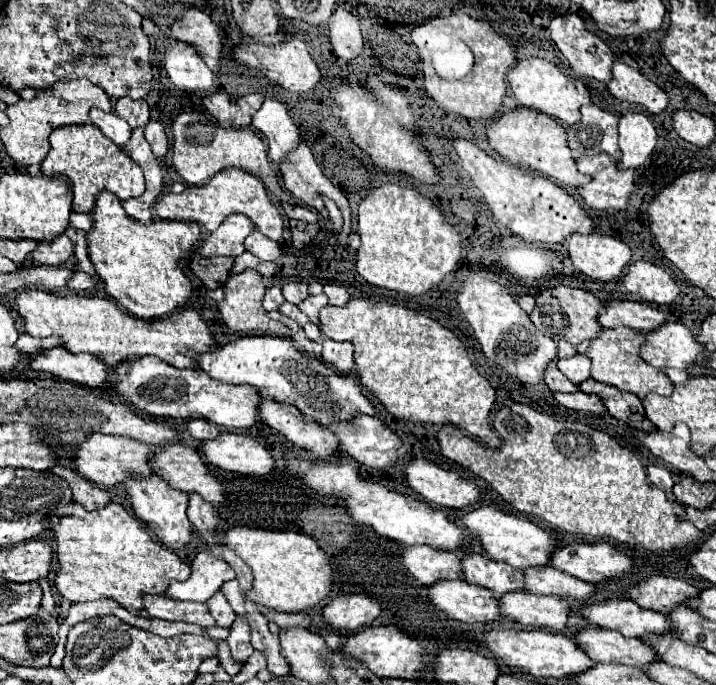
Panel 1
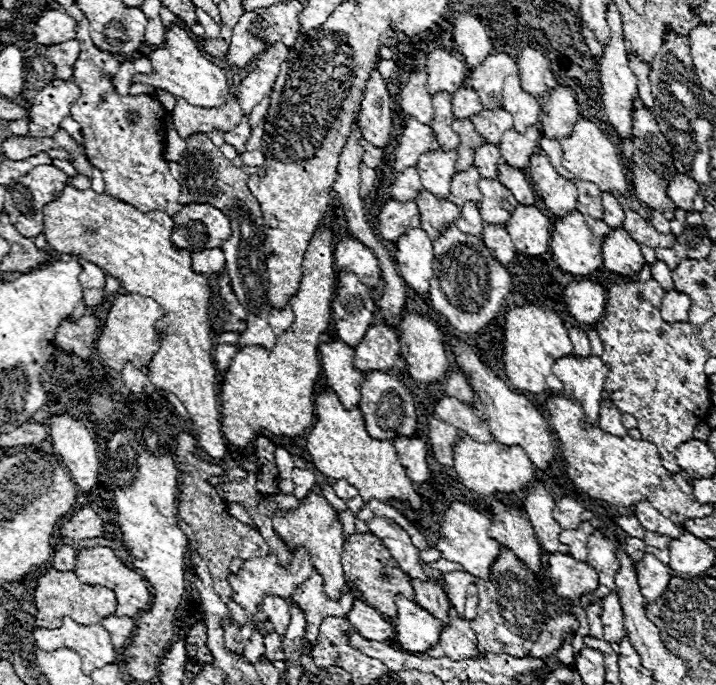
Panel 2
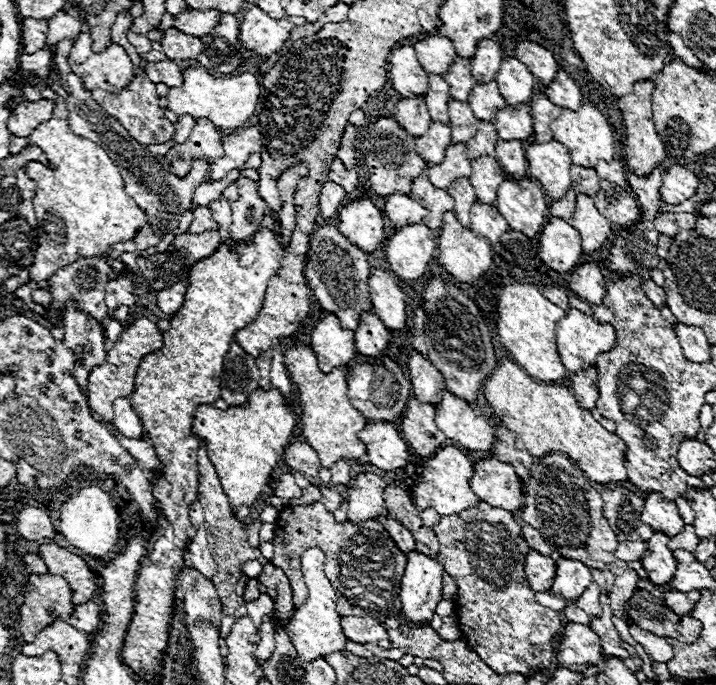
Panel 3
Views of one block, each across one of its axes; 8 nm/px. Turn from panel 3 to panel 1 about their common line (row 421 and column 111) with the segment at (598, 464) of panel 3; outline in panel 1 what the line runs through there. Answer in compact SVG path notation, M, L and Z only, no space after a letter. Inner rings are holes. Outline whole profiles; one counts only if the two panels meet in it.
M70 502L52 516L58 518L58 524L52 526L58 548L54 586L70 602L114 598L136 612L142 608L142 594L164 594L172 580L186 580L190 574L190 566L156 542L122 504L108 502L100 510L88 512L78 502Z

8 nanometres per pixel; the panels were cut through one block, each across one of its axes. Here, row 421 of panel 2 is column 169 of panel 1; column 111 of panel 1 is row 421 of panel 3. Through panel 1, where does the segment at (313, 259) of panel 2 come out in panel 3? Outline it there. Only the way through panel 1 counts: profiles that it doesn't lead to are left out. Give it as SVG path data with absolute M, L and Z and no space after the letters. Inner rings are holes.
M254 390L250 394L248 406L234 406L228 410L218 410L216 406L202 404L194 412L194 436L198 436L202 442L206 442L208 458L216 468L216 474L220 478L220 484L228 496L230 508L236 514L240 506L250 506L264 490L264 486L270 480L270 472L278 458L284 454L284 448L288 444L288 438L292 434L292 428L296 426L296 414L290 404L284 404L284 398L278 390Z

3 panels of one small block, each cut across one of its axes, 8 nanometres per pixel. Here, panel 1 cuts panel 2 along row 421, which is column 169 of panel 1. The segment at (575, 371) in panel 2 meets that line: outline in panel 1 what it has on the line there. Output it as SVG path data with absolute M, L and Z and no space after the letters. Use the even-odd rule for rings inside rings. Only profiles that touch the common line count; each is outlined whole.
M200 552L190 566L192 566L190 578L184 582L172 582L166 590L168 598L206 602L220 590L220 586L226 580L232 580L236 576L234 570L224 560L218 560L210 552Z

